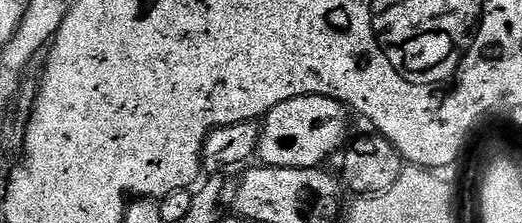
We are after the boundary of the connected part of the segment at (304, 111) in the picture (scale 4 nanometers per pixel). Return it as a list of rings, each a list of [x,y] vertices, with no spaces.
[[[306,95],[293,97],[293,101],[281,101],[265,116],[259,132],[257,159],[264,167],[284,167],[285,169],[305,169],[319,167],[339,146],[346,144],[347,115],[344,104],[329,97]]]

